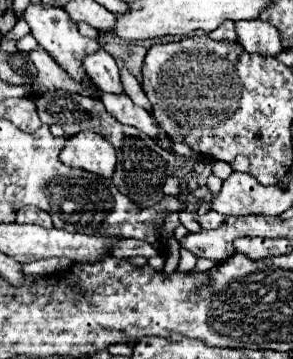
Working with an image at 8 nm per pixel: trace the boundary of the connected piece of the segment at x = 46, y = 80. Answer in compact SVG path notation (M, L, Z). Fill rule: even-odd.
M37 47L37 49L29 51L29 57L39 71L37 81L33 85L35 93L45 93L45 91L55 91L55 89L73 91L73 93L81 93L81 95L93 95L95 93L91 83L73 81L43 47Z

